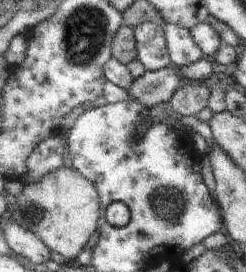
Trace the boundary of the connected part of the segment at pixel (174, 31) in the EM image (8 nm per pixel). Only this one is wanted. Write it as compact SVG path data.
M166 23L164 26L168 51L176 66L197 64L207 58L201 47L195 42L189 29Z

